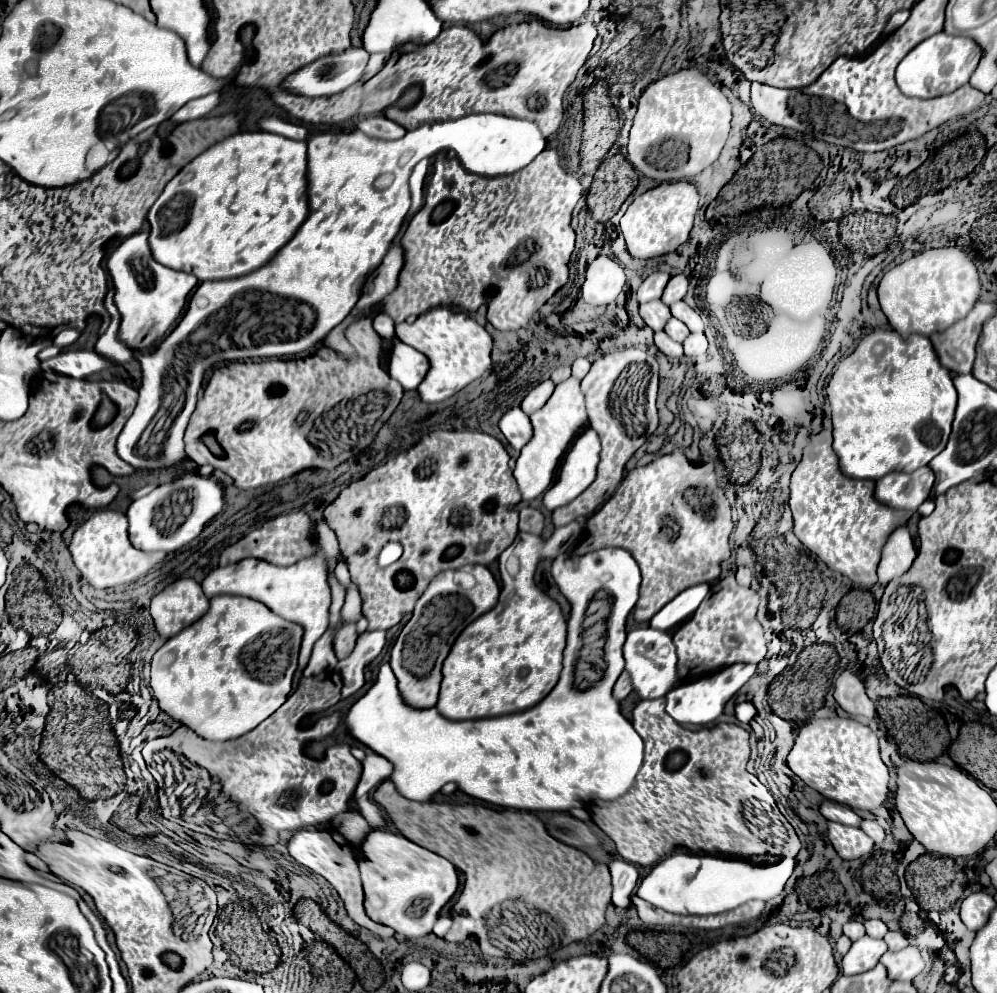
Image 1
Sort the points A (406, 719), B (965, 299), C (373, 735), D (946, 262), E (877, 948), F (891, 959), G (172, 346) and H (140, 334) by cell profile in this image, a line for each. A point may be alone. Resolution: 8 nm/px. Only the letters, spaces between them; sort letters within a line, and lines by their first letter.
A C
B D
E
F
G
H

